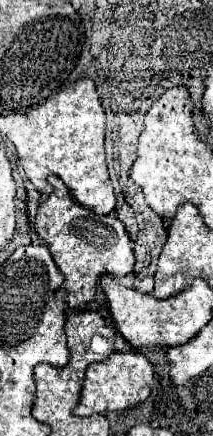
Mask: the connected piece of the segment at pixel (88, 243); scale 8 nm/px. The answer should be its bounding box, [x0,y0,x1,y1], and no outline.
[35,174,135,310]

